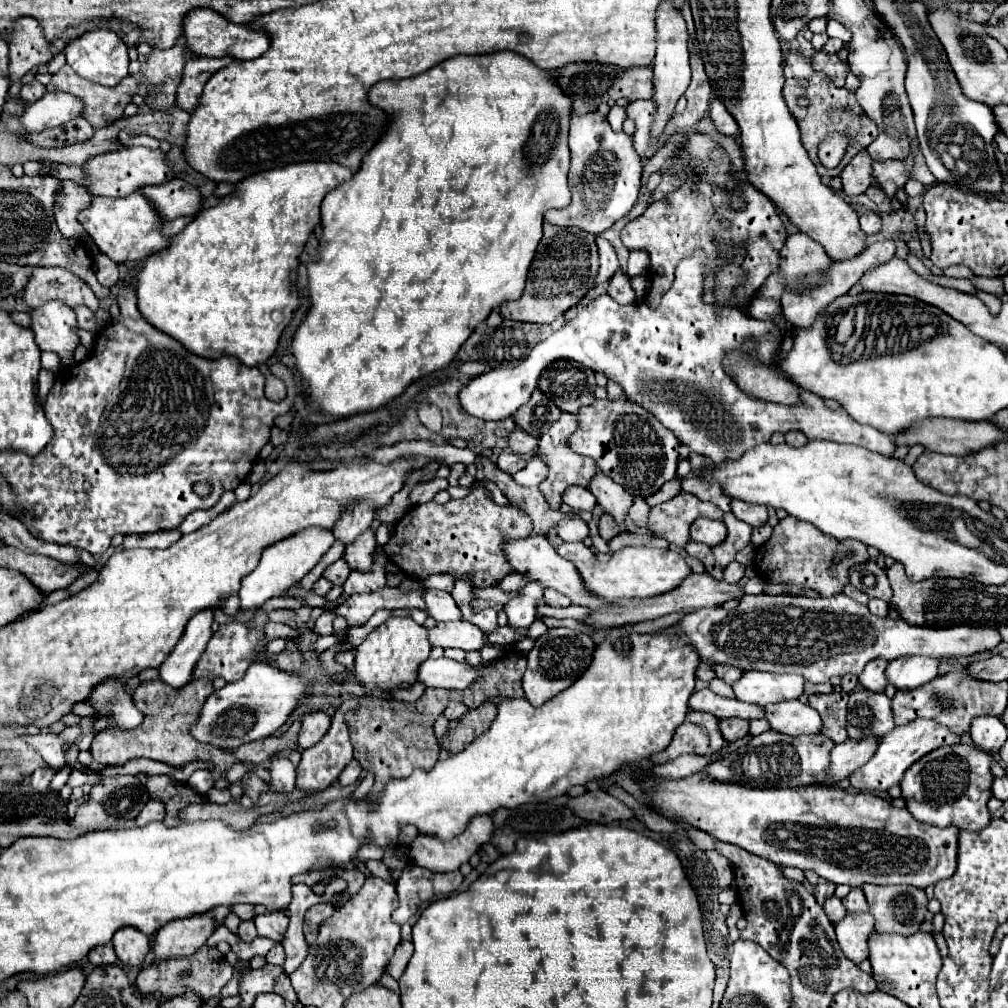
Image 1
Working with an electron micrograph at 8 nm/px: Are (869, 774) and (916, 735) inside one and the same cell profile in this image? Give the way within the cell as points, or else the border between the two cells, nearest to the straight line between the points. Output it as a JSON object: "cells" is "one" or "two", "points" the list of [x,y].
{"cells":"one","points":[[892,746]]}

